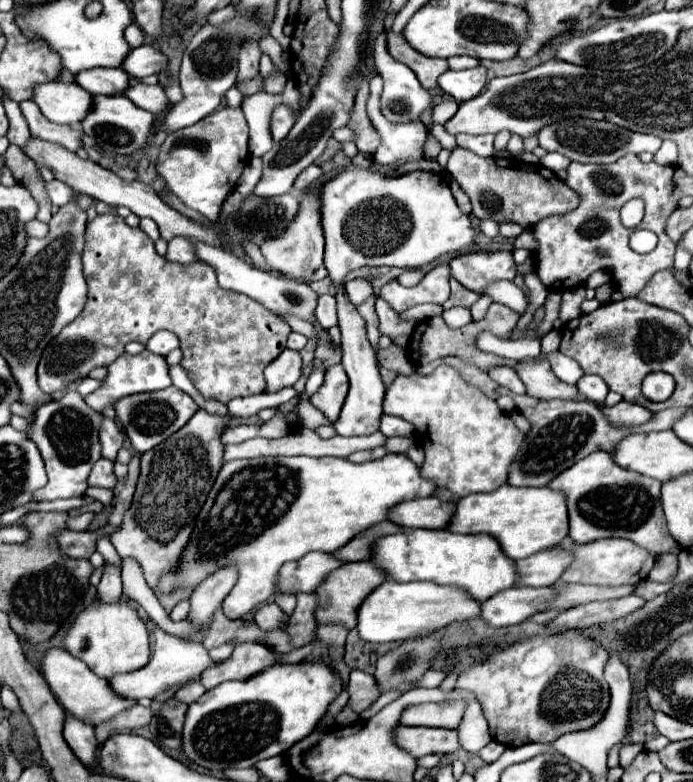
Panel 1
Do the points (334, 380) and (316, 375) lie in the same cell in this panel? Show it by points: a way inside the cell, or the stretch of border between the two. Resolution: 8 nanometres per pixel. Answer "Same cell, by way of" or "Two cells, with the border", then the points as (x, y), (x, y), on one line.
Two cells, with the border (310, 399), (311, 396), (313, 396), (313, 394), (315, 394), (315, 392), (319, 390), (321, 384), (323, 384), (326, 370)

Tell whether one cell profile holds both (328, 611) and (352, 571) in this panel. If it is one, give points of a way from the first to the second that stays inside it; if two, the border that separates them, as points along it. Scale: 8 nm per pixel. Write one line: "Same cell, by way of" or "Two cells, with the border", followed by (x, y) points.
Same cell, by way of (338, 591)

